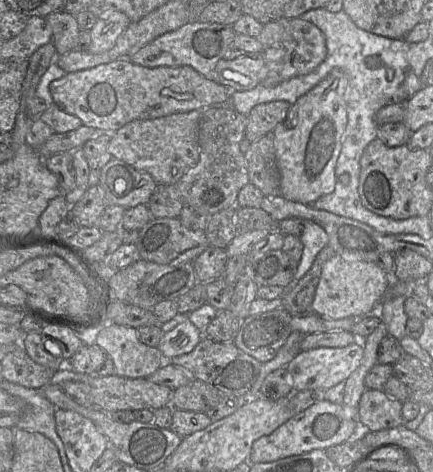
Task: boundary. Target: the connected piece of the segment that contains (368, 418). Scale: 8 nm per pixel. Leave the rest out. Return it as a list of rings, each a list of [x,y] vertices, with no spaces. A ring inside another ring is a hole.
[[[366,389],[360,398],[357,408],[360,431],[380,431],[404,425],[402,405],[403,402],[389,397],[382,390]]]

